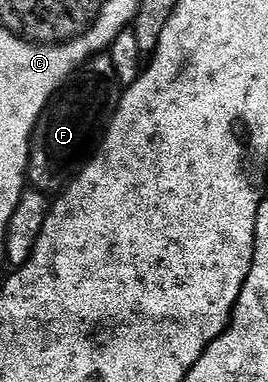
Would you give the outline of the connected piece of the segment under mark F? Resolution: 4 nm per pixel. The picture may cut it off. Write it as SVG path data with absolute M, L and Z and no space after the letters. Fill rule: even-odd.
M107 53L92 55L65 80L60 91L43 109L33 129L27 172L27 183L32 190L53 197L77 178L78 168L100 148L122 94L121 82L115 77L115 65Z

